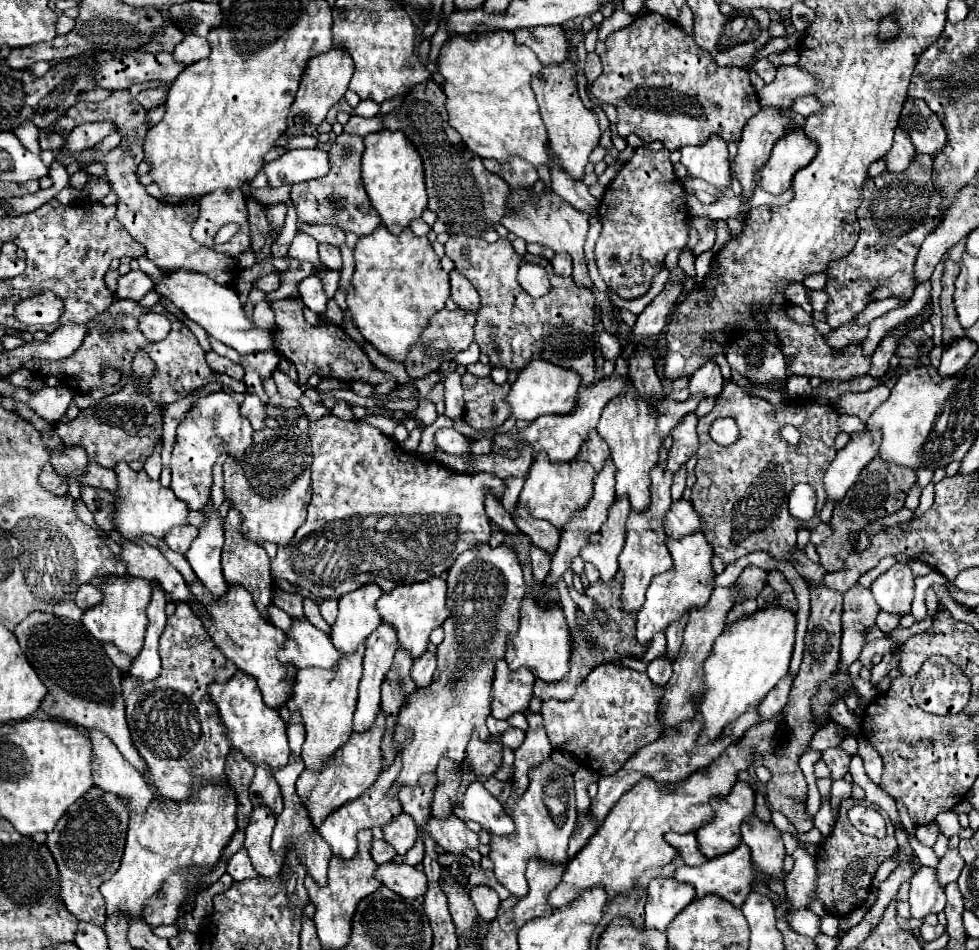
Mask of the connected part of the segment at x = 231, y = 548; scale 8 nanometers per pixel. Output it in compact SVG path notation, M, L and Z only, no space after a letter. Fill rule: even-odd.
M231 508L229 514L225 516L225 546L223 546L223 554L221 554L223 576L225 576L227 584L239 584L247 592L251 592L257 610L267 618L265 608L271 604L271 594L273 594L273 588L275 588L273 578L269 574L269 556L259 544L251 542L249 538L245 538L241 534L241 522L243 522L241 512L237 508Z

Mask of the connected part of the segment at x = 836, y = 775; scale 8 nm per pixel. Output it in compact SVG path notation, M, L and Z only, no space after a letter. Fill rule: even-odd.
M827 748L821 758L825 760L825 764L831 770L831 780L841 780L849 772L851 756L847 752L843 752L841 748Z

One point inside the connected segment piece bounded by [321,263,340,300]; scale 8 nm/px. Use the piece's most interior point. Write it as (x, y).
(330, 279)

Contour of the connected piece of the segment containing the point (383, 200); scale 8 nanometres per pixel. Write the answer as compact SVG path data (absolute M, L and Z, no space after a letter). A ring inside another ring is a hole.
M379 130L367 134L363 138L363 144L365 150L361 156L361 170L365 192L373 208L379 212L381 222L387 226L387 230L391 234L399 234L427 208L427 190L421 156L415 150L415 144L399 130Z

